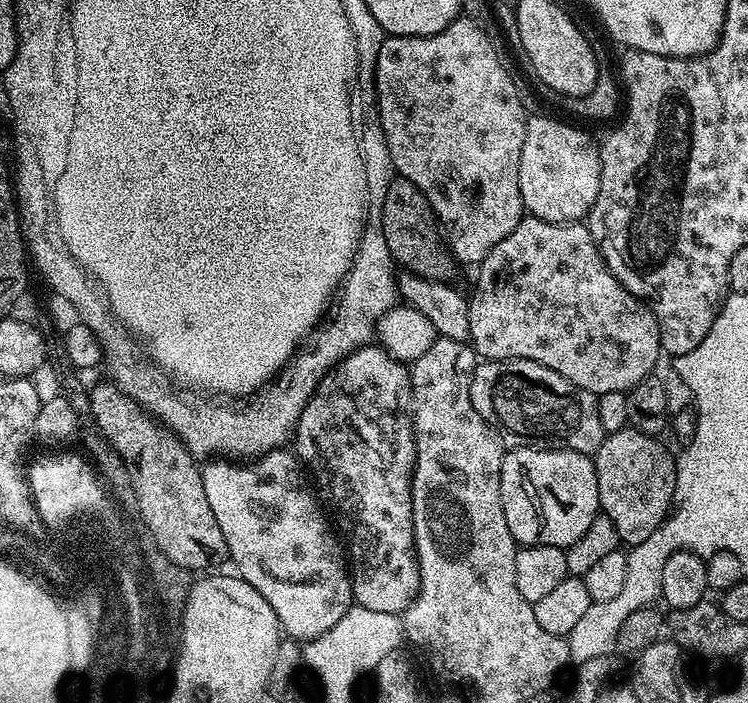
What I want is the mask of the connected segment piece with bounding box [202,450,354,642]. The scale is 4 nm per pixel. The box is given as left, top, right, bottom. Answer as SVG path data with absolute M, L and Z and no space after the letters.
M277 450L275 452L268 452L264 456L259 457L255 462L245 463L248 464L245 468L239 468L236 464L239 463L208 462L205 463L202 468L206 498L210 502L210 510L214 510L214 518L218 518L218 530L222 530L222 538L226 538L226 546L228 547L228 555L231 563L236 563L237 569L235 568L235 571L238 573L240 579L245 580L250 586L254 586L254 590L258 590L258 594L262 594L262 598L266 598L266 602L270 602L270 610L274 610L274 614L278 618L281 629L283 629L291 639L297 642L316 640L322 634L329 632L338 622L338 618L342 618L342 614L346 614L346 610L353 607L354 604L350 572L346 567L345 549L342 547L341 541L334 535L333 525L330 523L325 509L318 503L317 497L313 495L311 491L308 493L307 490L300 485L300 476L296 473L296 464L298 468L298 460L291 451Z

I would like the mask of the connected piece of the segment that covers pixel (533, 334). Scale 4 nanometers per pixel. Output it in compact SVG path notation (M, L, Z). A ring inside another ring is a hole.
M531 214L525 215L519 226L515 228L482 263L478 265L476 276L476 289L470 292L470 334L471 345L476 350L477 357L487 358L488 360L533 360L558 374L562 378L569 380L574 386L578 386L587 392L627 392L629 388L634 387L638 382L642 382L647 376L653 375L656 359L662 356L660 346L660 324L654 318L654 314L648 308L648 305L637 296L626 291L618 282L618 278L609 270L608 265L600 256L595 242L592 241L592 235L588 229L587 223L577 222L574 224L551 224L545 220L540 220Z

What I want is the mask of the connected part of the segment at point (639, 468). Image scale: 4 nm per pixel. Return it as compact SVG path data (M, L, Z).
M631 426L609 432L600 443L600 448L594 454L596 477L598 478L598 498L600 499L600 512L614 522L614 530L618 530L618 538L628 546L638 542L646 542L668 513L672 510L672 499L676 489L676 462L677 457L668 453L668 448L654 436L642 434Z

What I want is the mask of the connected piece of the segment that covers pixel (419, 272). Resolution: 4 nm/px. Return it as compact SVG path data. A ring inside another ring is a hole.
M401 176L392 180L390 190L383 199L380 217L387 249L399 269L404 268L403 271L409 275L436 283L453 279L452 276L456 268L458 269L457 261L447 248L429 200L412 182Z

